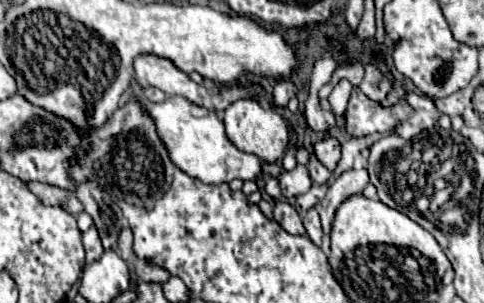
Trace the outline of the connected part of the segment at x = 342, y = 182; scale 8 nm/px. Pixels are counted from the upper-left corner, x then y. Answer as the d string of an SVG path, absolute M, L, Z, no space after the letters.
M349 169L345 173L341 173L329 185L329 191L327 191L327 195L325 195L323 203L321 203L321 211L319 211L325 233L331 231L331 219L333 219L339 203L343 203L343 199L347 199L349 195L361 193L367 185L369 185L367 169Z

